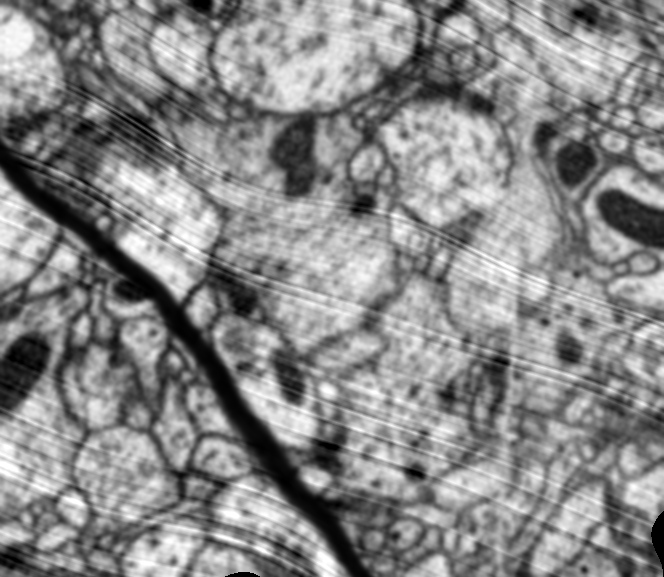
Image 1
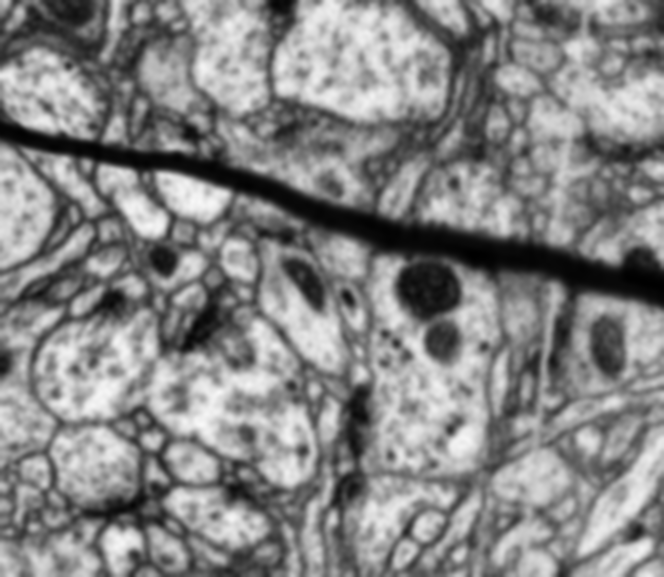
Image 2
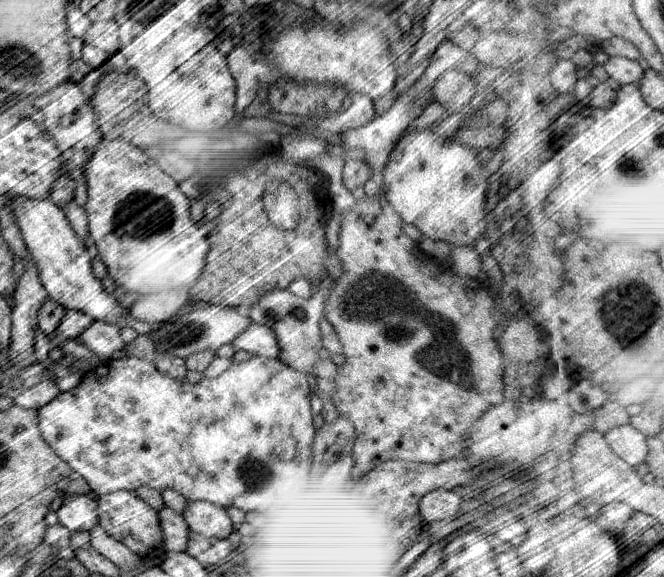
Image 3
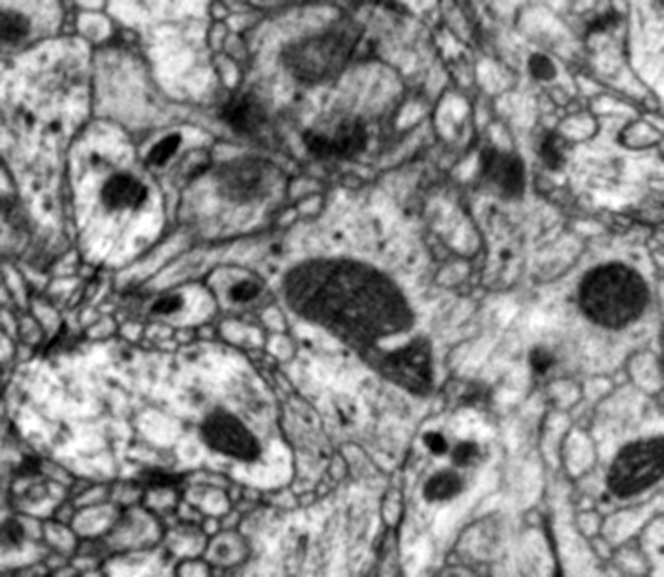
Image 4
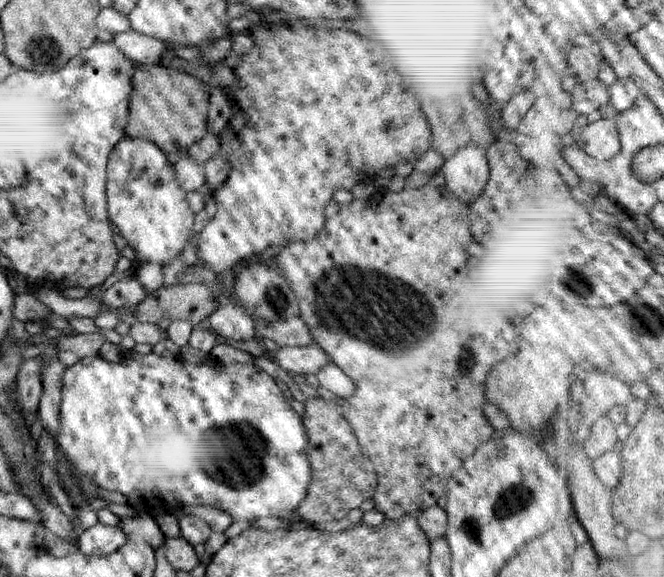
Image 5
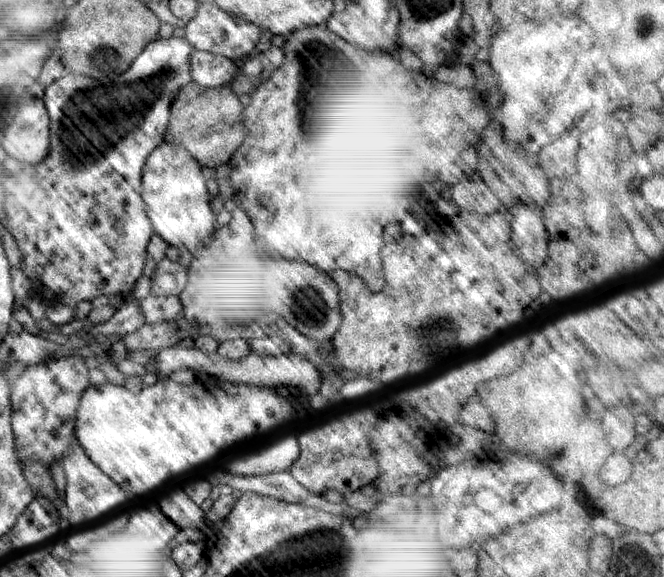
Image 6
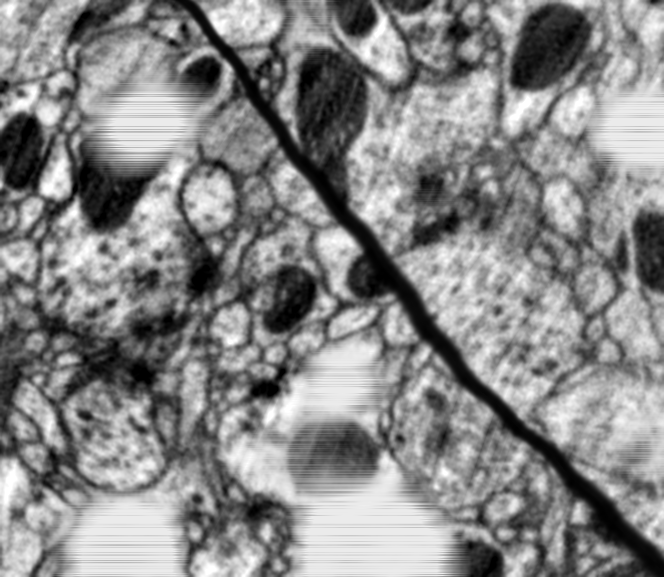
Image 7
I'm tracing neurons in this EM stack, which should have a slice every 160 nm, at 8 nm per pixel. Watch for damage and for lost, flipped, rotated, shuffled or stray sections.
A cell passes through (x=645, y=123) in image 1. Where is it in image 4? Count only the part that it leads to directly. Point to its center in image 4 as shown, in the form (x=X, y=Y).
(x=641, y=135)

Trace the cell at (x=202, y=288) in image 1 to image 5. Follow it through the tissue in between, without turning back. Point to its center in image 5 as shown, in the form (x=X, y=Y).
(x=307, y=359)

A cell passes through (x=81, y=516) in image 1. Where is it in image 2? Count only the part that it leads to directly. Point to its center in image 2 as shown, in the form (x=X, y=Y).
(x=35, y=469)

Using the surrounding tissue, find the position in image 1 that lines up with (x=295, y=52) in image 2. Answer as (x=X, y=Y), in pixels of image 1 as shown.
(x=244, y=51)

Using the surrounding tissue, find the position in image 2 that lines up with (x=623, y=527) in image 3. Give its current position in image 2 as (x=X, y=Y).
(x=571, y=535)

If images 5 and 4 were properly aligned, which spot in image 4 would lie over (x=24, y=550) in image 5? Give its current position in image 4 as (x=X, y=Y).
(x=0, y=530)

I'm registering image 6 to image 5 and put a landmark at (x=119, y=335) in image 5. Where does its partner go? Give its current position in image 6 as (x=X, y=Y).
(x=141, y=352)

